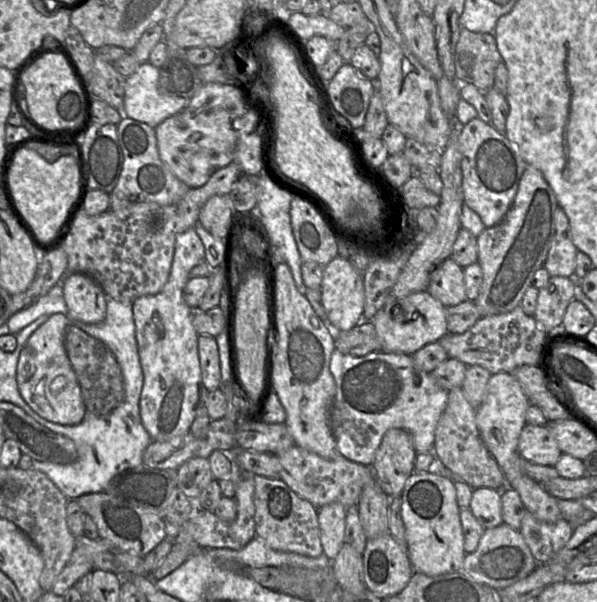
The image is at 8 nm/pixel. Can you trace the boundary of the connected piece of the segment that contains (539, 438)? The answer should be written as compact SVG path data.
M526 424L518 441L520 455L533 463L555 466L562 455L548 425Z

